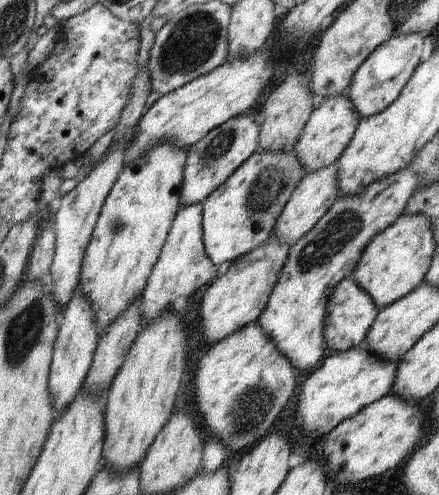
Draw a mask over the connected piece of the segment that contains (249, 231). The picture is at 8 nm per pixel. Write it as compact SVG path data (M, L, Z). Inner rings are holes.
M293 151L255 152L202 204L202 242L213 264L233 263L265 245L272 236L277 218L293 195L305 171Z

